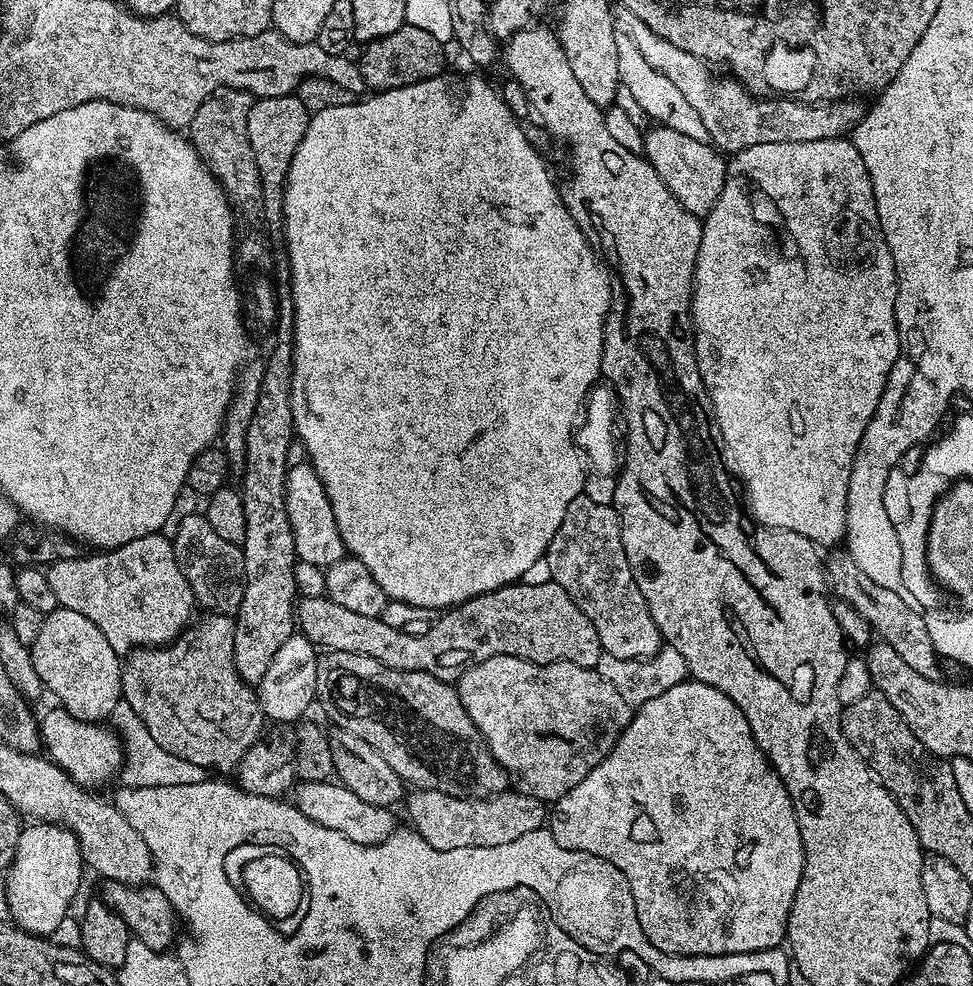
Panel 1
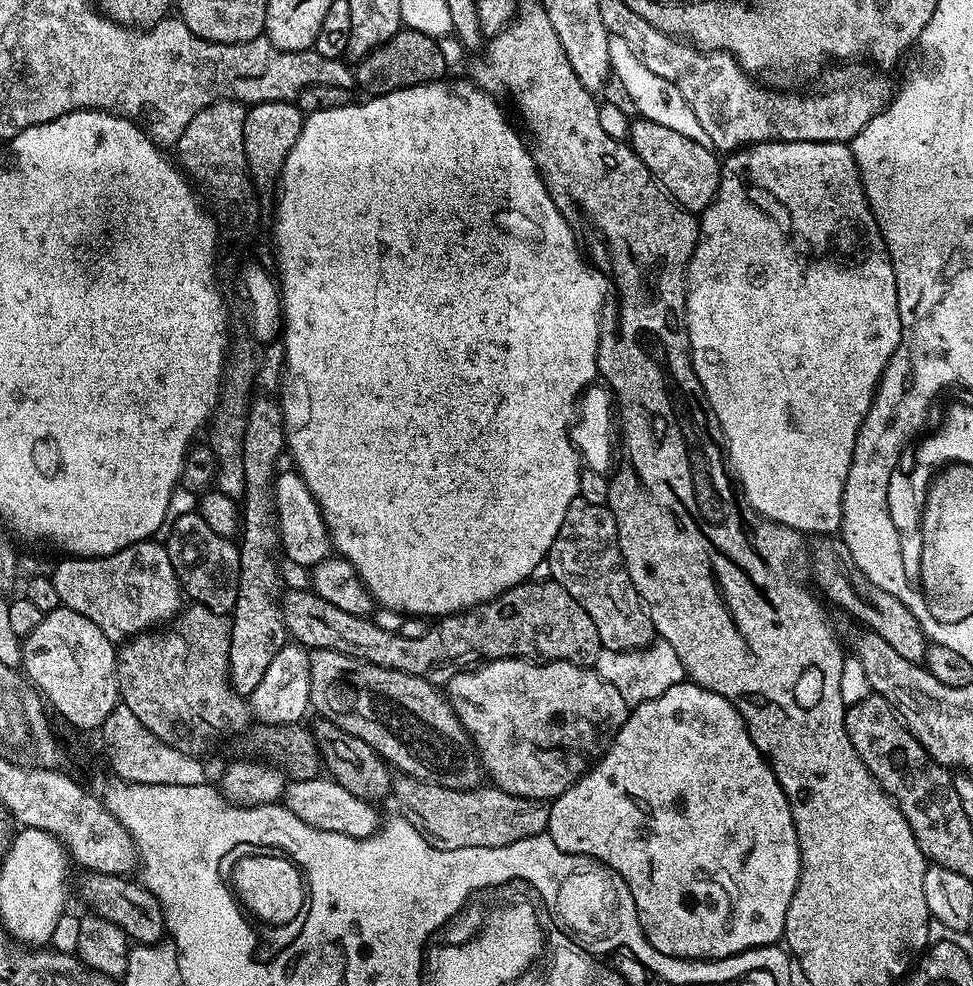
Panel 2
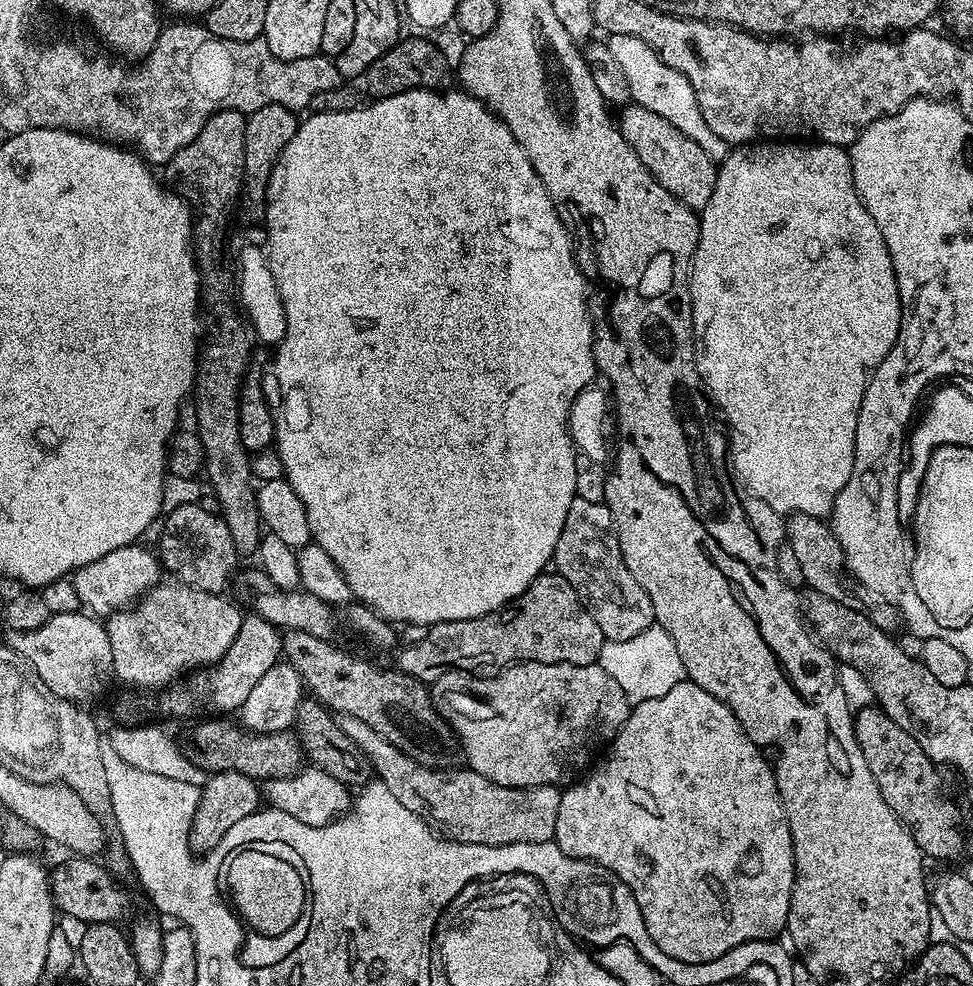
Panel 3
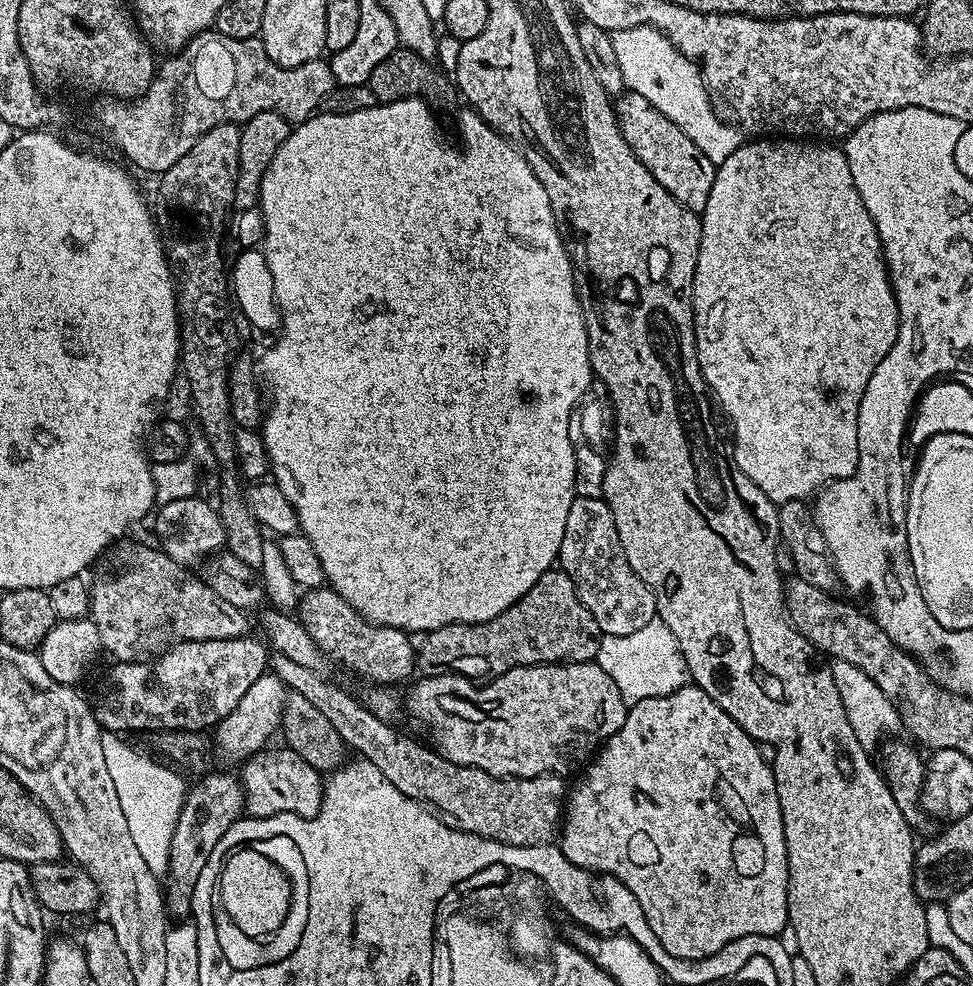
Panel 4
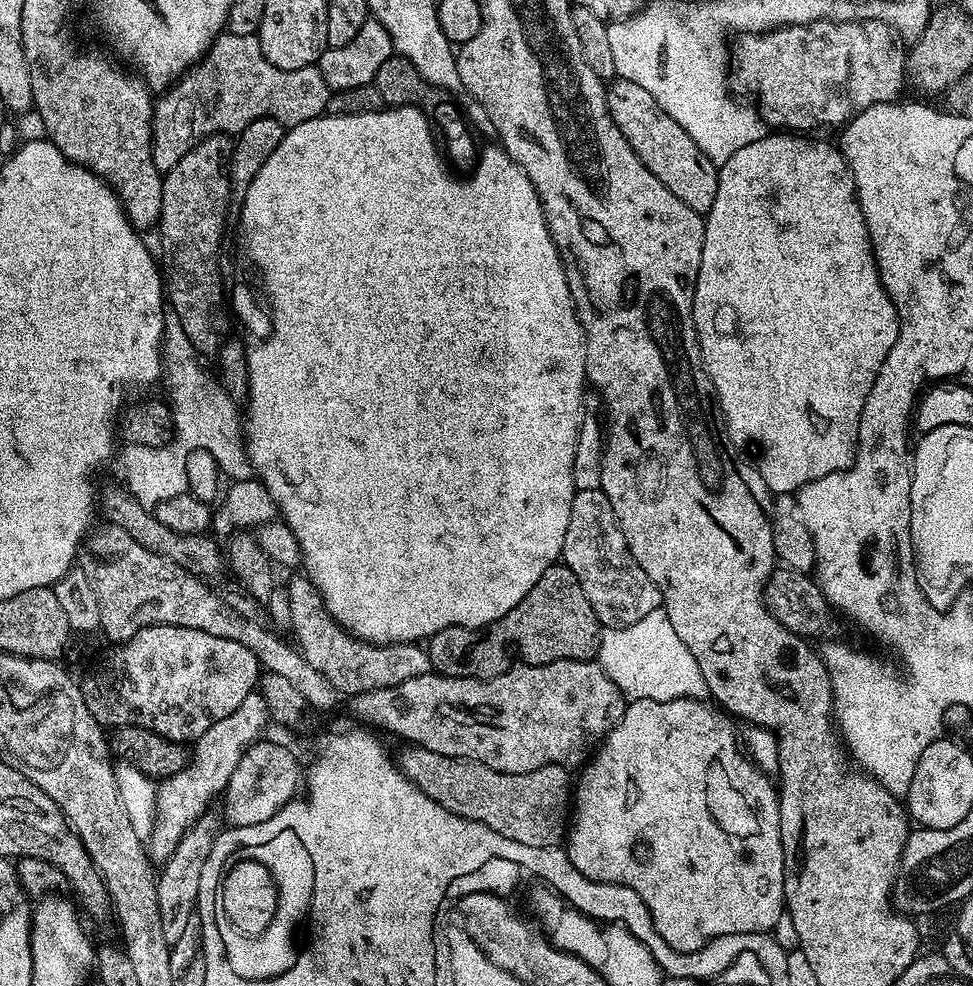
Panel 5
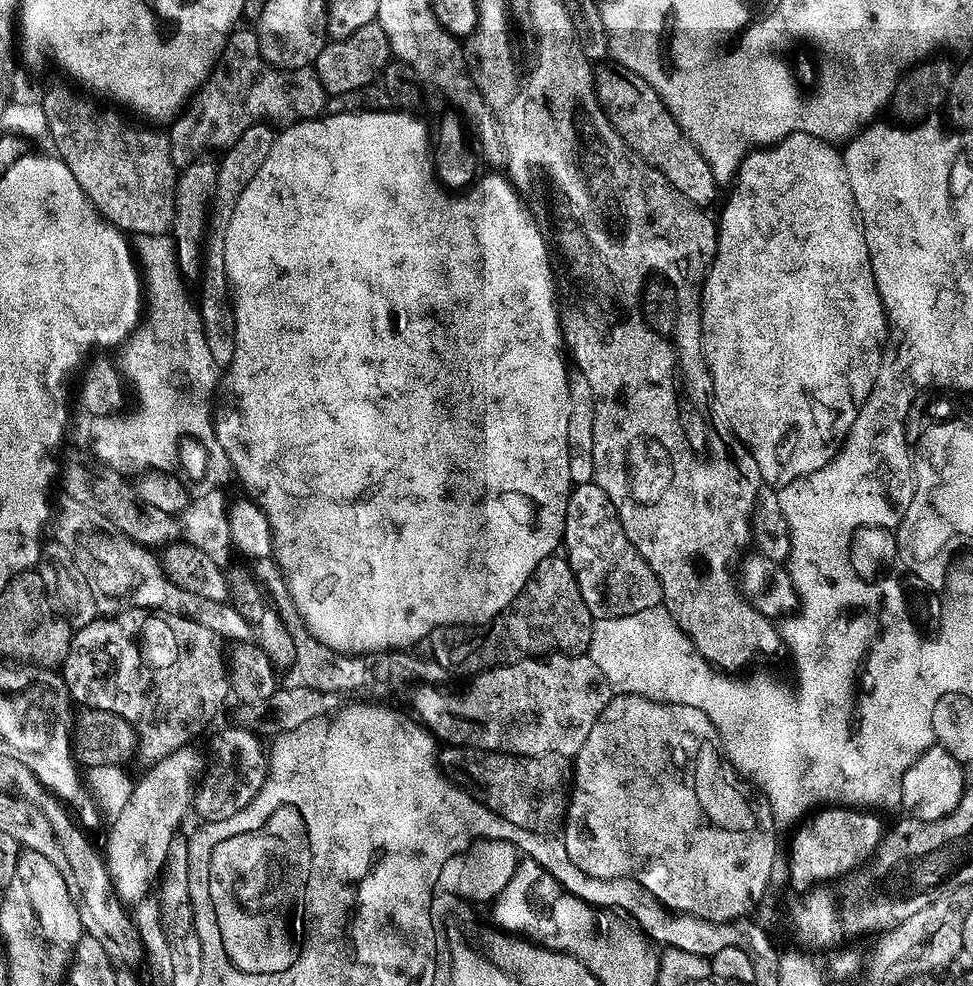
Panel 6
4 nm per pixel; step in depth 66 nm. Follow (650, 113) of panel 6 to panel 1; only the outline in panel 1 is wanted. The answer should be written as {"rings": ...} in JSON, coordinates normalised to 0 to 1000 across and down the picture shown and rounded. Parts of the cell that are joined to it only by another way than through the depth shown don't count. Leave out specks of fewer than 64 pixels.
{"rings":[[[674,126],[661,135],[662,151],[660,157],[668,168],[680,181],[680,185],[697,201],[697,205],[705,213],[717,220],[725,220],[738,205],[744,188],[746,162],[732,146],[723,146],[706,136],[697,136],[684,126]]]}

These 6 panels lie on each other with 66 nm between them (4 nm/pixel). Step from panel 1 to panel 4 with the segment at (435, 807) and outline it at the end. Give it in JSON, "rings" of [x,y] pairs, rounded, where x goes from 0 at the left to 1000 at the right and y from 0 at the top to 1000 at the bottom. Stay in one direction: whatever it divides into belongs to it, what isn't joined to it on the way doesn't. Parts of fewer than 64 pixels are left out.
{"rings":[[[287,664],[282,669],[282,683],[296,700],[310,704],[336,727],[363,764],[384,773],[384,777],[388,777],[388,781],[393,781],[395,788],[409,797],[413,805],[443,817],[474,844],[524,858],[535,858],[536,854],[550,852],[566,856],[577,847],[578,829],[582,824],[581,788],[566,786],[527,791],[505,787],[481,775],[468,775],[439,754],[431,755],[425,747],[414,746],[409,739],[402,738],[400,731],[386,727],[371,711],[369,714],[347,695],[332,690],[330,683],[306,675],[300,668]]]}

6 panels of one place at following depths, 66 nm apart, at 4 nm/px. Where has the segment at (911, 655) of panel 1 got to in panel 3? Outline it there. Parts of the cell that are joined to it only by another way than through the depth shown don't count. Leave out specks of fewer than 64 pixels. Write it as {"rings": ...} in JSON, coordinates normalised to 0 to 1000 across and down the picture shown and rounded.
{"rings":[[[814,521],[809,524],[809,555],[814,555],[814,564],[818,567],[818,576],[822,584],[831,593],[834,599],[845,602],[849,606],[857,606],[857,611],[865,611],[865,615],[874,615],[874,619],[882,619],[882,623],[890,623],[898,635],[902,635],[914,643],[926,636],[926,625],[902,598],[894,598],[885,588],[880,587],[867,570],[865,554],[856,542],[854,534],[844,524]]]}

